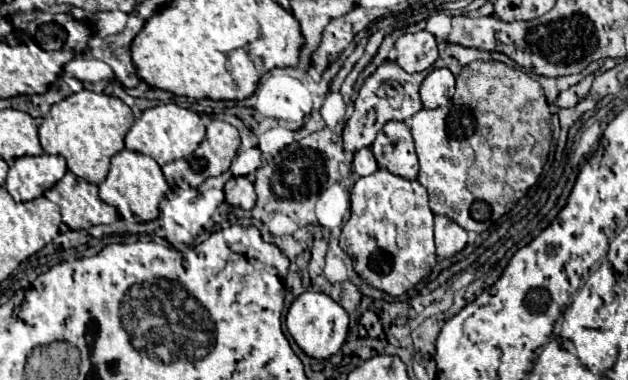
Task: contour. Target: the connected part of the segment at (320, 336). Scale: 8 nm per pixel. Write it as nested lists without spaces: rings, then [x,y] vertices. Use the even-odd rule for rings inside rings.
[[[304,292],[292,302],[286,314],[286,328],[310,358],[330,358],[340,350],[348,336],[348,312],[324,292]]]

